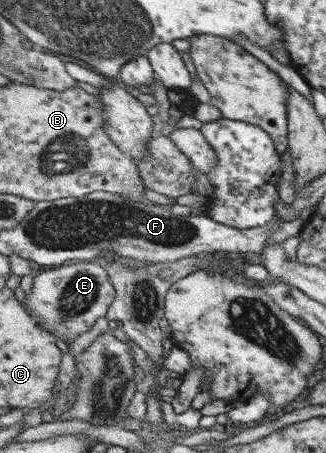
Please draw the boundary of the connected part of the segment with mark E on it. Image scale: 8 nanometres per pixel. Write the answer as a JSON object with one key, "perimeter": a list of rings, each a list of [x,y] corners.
{"perimeter":[[[78,261],[37,274],[33,279],[31,293],[25,296],[22,305],[38,326],[49,330],[58,340],[69,338],[73,341],[80,334],[88,332],[98,318],[107,316],[116,297],[116,287],[104,267]]]}

